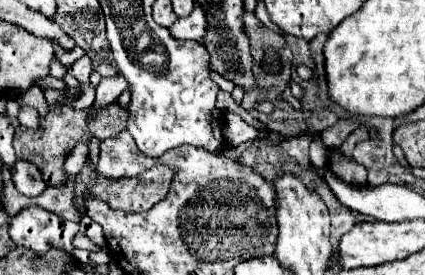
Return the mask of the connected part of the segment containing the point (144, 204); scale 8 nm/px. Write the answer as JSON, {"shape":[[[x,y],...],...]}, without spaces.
{"shape":[[[159,164],[153,166],[149,170],[145,170],[139,178],[105,178],[101,176],[97,170],[83,170],[79,172],[73,180],[75,180],[75,190],[73,190],[73,206],[85,214],[85,192],[89,190],[89,194],[97,200],[103,200],[105,204],[109,204],[115,210],[125,210],[125,212],[147,212],[151,210],[157,202],[161,202],[167,194],[169,194],[169,186],[171,180],[175,176],[175,170]]]}

